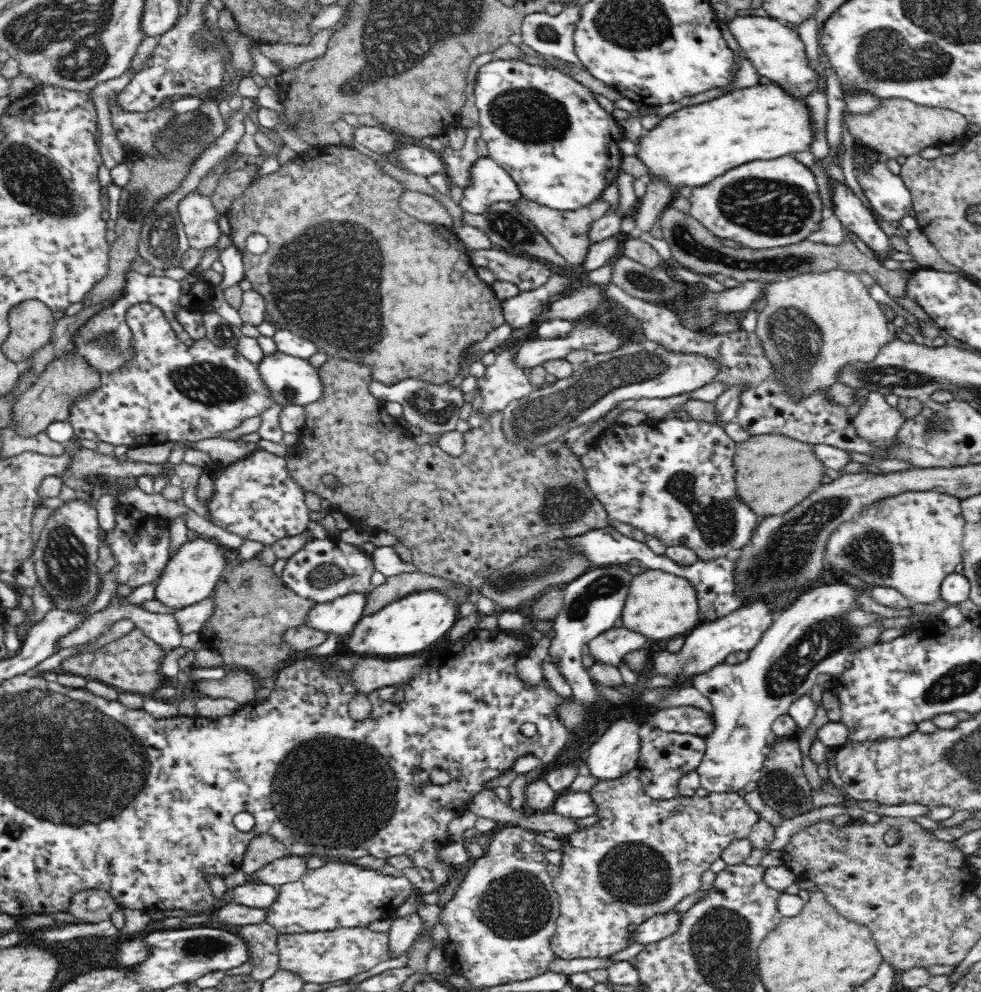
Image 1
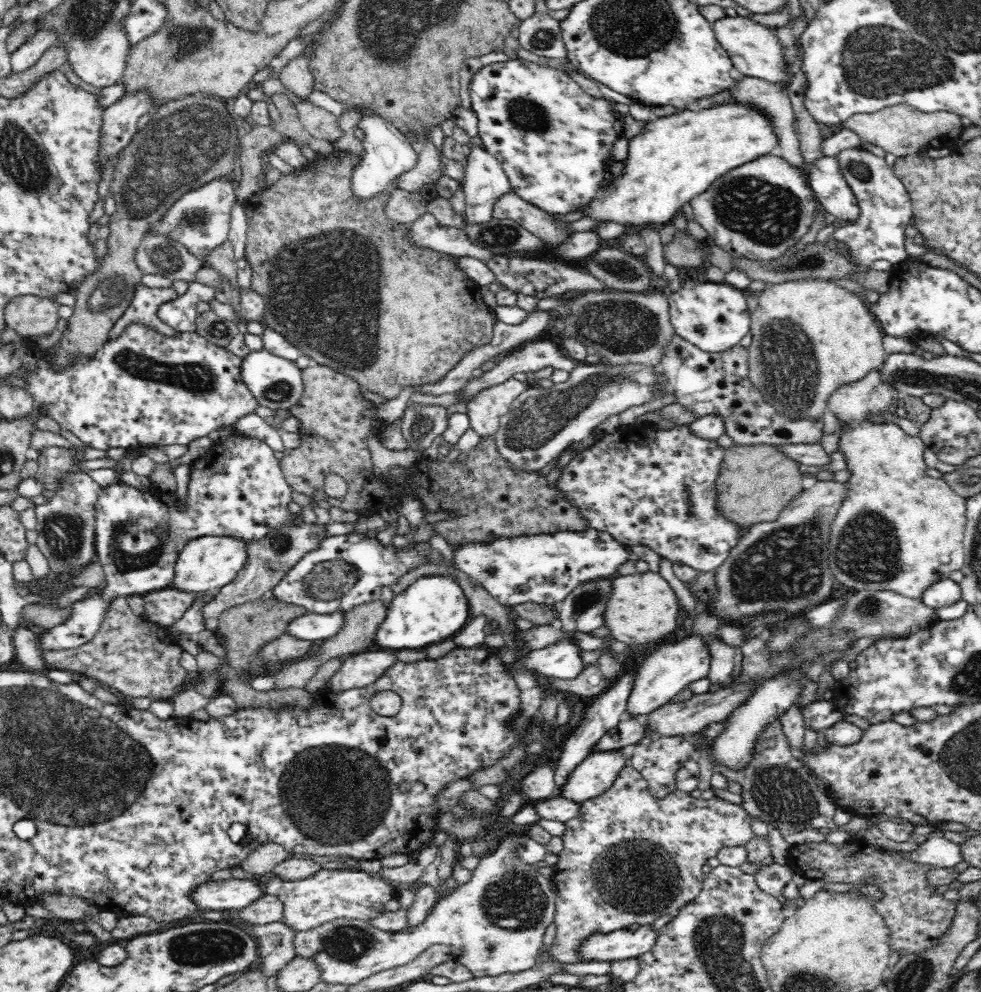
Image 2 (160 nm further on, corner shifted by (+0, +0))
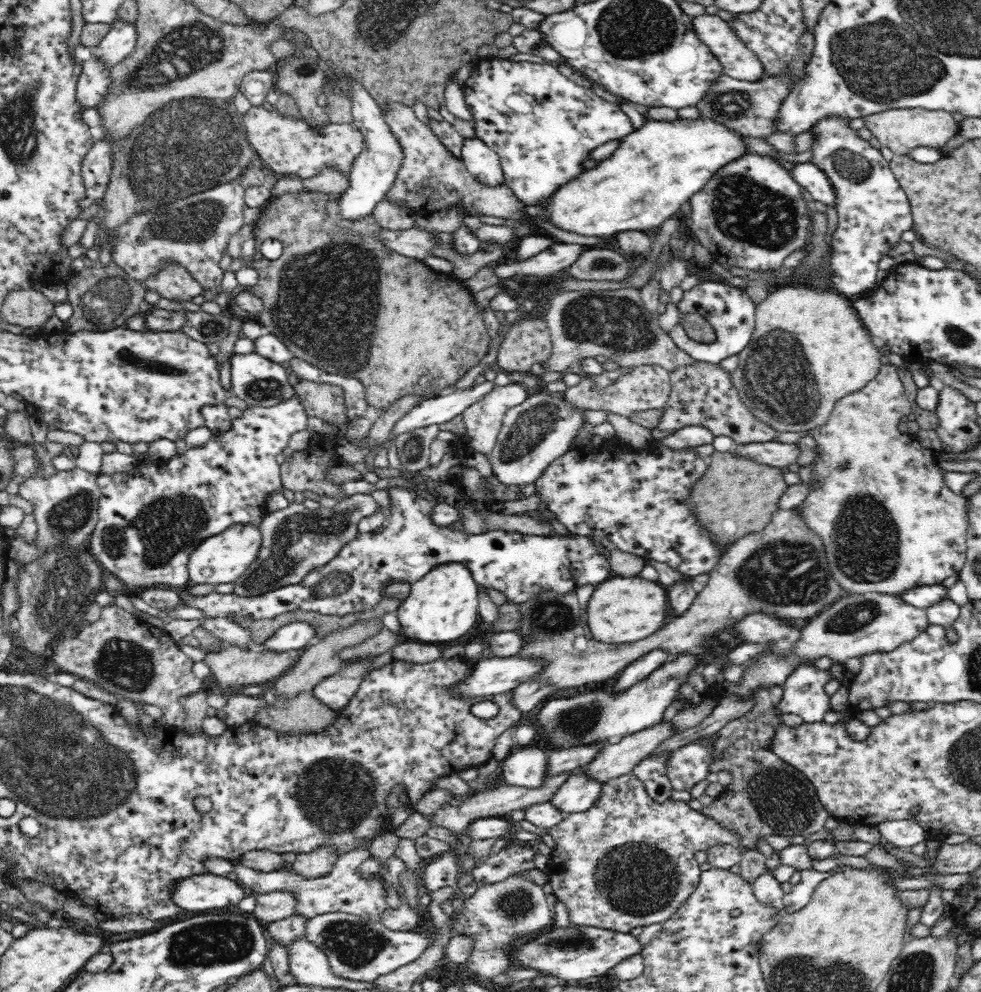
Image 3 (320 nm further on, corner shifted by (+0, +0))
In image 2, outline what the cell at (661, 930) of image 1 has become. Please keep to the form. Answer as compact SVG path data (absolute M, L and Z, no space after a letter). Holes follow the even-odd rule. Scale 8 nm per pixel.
M643 925L635 931L620 929L608 934L596 932L586 936L578 946L580 962L616 962L627 958L638 958L654 946L658 932L650 925Z

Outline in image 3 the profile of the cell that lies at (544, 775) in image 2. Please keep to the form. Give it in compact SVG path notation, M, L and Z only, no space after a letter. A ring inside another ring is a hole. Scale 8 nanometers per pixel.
M523 740L500 762L499 773L509 786L539 788L547 780L546 766L548 751L536 741Z

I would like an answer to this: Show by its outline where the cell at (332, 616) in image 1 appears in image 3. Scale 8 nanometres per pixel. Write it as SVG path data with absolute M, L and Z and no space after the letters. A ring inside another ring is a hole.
M293 622L276 631L271 638L262 644L264 652L288 652L296 650L301 652L315 643L319 638L318 630L314 625L305 622Z

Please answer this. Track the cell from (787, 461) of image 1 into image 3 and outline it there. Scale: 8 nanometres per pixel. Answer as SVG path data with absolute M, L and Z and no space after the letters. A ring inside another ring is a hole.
M715 450L708 458L708 468L704 476L696 480L684 504L709 533L709 540L725 549L740 538L760 534L770 518L779 511L780 496L788 488L783 479L784 472L785 469L758 464L730 451L722 453Z

